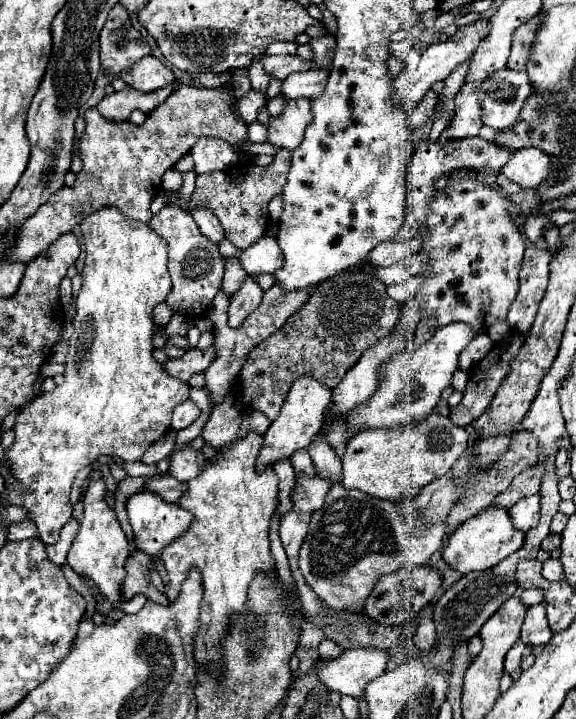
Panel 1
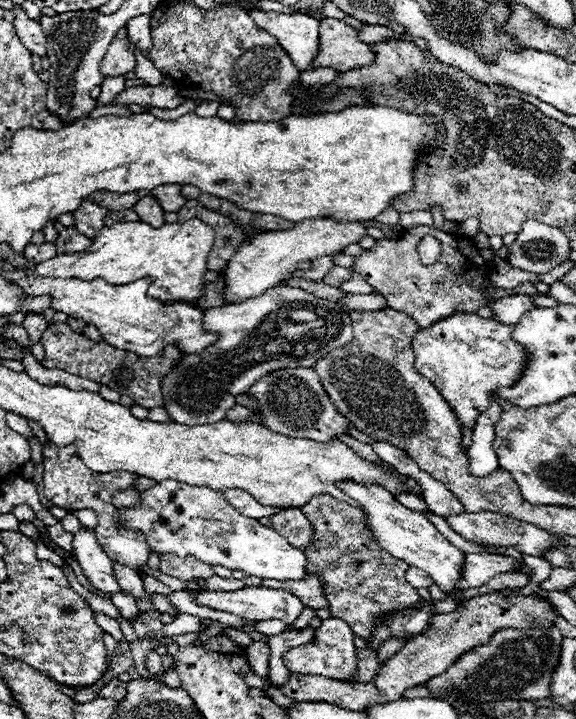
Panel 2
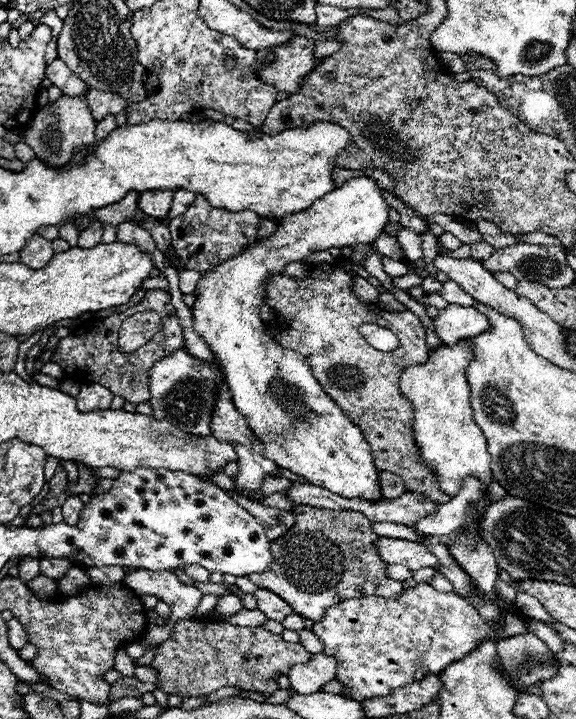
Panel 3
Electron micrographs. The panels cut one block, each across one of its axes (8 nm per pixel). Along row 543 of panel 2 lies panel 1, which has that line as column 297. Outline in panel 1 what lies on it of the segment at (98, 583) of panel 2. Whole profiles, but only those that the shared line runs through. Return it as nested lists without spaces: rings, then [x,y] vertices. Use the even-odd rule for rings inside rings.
[[[310,70],[310,72],[298,72],[290,74],[282,84],[282,94],[286,100],[294,98],[316,98],[324,92],[324,86],[328,82],[328,70]]]

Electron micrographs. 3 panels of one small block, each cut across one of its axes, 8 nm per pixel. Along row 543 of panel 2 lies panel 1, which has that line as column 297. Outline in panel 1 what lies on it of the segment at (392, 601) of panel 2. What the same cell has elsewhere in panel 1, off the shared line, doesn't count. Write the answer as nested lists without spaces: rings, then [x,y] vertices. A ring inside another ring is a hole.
[[[346,270],[338,274],[336,278],[330,278],[322,282],[310,296],[310,300],[296,312],[292,314],[286,324],[262,340],[256,348],[250,350],[242,370],[240,370],[240,390],[242,390],[242,402],[246,406],[252,406],[254,410],[264,412],[270,420],[274,420],[282,408],[282,402],[286,400],[288,388],[292,382],[302,376],[302,374],[312,374],[316,380],[326,384],[328,388],[334,388],[340,384],[344,374],[360,360],[360,354],[376,344],[380,338],[388,336],[394,324],[398,322],[400,316],[400,306],[396,300],[392,300],[386,294],[386,286],[376,280],[368,272],[358,272],[358,270]]]

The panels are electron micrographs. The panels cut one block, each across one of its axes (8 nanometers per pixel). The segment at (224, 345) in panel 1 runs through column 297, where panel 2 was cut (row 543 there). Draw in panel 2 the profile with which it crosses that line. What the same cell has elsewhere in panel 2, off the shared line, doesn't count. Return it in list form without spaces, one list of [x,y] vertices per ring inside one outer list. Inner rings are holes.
[[[280,510],[274,516],[270,516],[272,528],[278,530],[290,544],[296,544],[300,550],[304,550],[312,542],[312,524],[302,514],[302,510]]]

